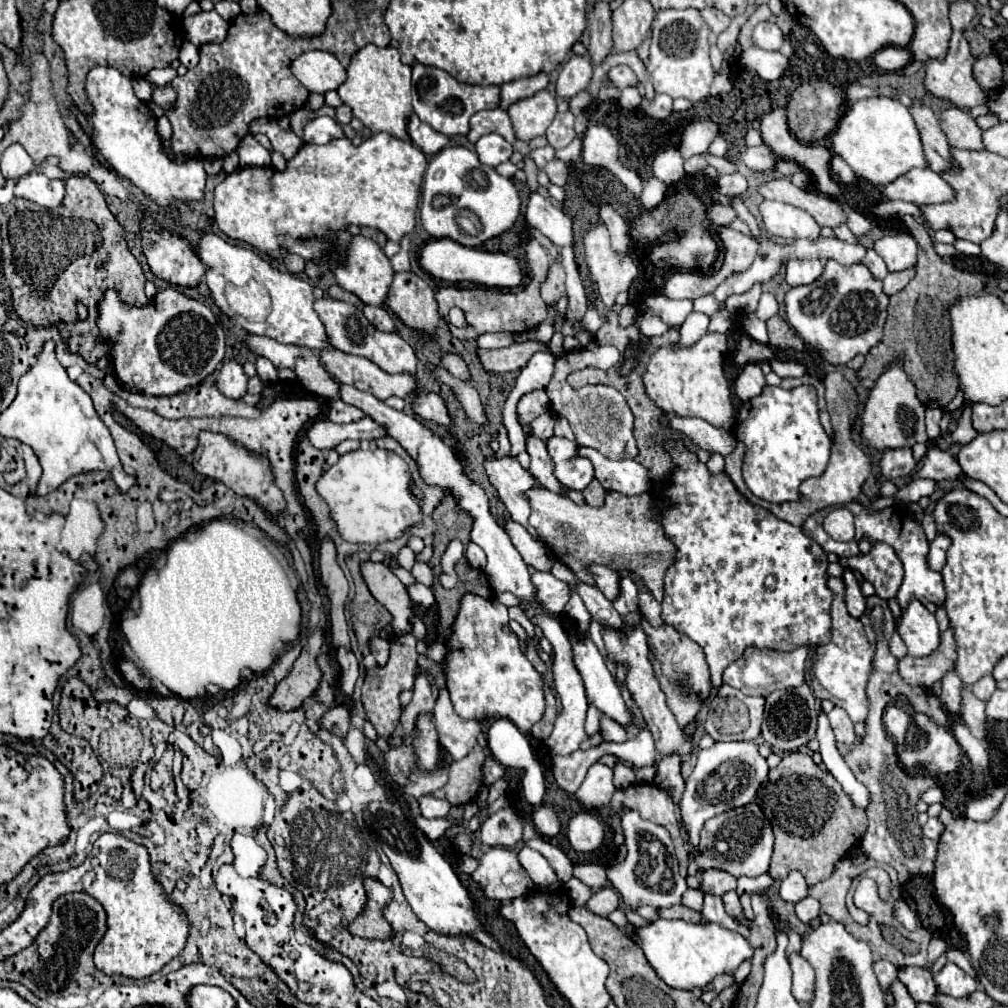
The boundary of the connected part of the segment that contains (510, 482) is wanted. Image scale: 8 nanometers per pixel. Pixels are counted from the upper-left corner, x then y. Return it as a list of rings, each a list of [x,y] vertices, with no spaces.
[[[506,455],[504,459],[496,459],[496,457],[488,459],[488,461],[484,461],[484,467],[490,477],[490,483],[498,491],[500,501],[508,507],[512,521],[522,523],[530,531],[530,535],[534,535],[534,539],[538,539],[538,543],[548,547],[548,543],[544,539],[540,539],[540,535],[534,531],[534,527],[528,525],[530,503],[526,499],[526,491],[538,487],[538,481],[530,475],[530,471],[522,469],[522,465],[518,463],[516,457],[510,457],[510,455]]]

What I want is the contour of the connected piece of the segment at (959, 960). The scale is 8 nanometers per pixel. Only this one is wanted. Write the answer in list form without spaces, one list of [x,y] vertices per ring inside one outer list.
[[[950,949],[950,951],[948,951],[948,961],[956,963],[958,967],[962,967],[970,977],[976,977],[976,971],[974,971],[974,967],[972,967],[972,963],[970,963],[970,957],[968,957],[968,955],[964,955],[962,951]]]

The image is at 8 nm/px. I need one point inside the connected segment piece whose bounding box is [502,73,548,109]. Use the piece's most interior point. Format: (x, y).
(526, 87)

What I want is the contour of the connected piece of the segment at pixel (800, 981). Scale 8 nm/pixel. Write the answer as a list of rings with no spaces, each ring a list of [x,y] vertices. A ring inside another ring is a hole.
[[[794,953],[788,957],[790,959],[790,967],[794,971],[794,979],[792,979],[792,995],[798,1001],[808,1003],[814,997],[814,969],[810,967],[810,963]]]

